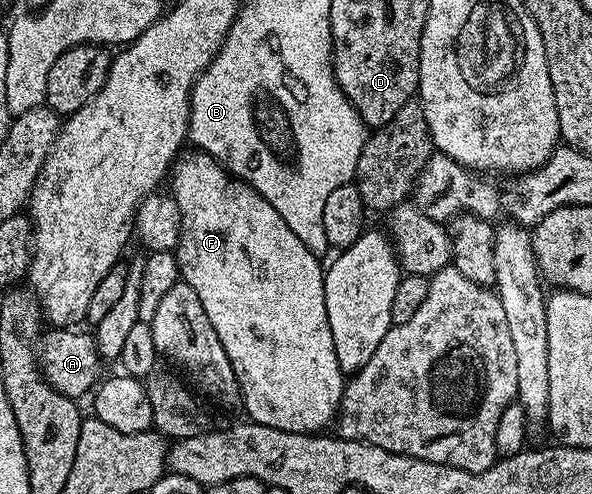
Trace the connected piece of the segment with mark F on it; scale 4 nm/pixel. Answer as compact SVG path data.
M200 150L190 151L190 156L182 155L171 168L173 188L171 194L179 206L181 215L181 233L177 239L175 255L181 271L183 283L191 286L195 294L199 294L199 302L203 302L203 310L207 310L207 318L211 318L211 326L215 326L215 334L219 334L219 342L223 342L223 350L227 350L227 358L231 358L231 366L235 370L235 378L241 384L241 404L250 421L254 424L266 424L288 432L320 433L334 423L337 407L341 404L341 395L345 389L346 373L339 366L339 358L335 358L335 342L331 338L331 322L327 322L327 302L325 301L325 273L320 264L318 253L307 250L299 238L295 238L295 230L279 218L279 210L267 202L250 184L243 180L231 178L229 171L215 158Z

